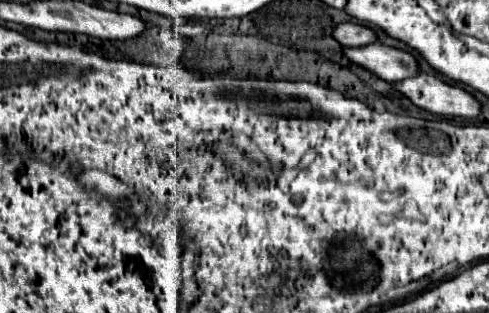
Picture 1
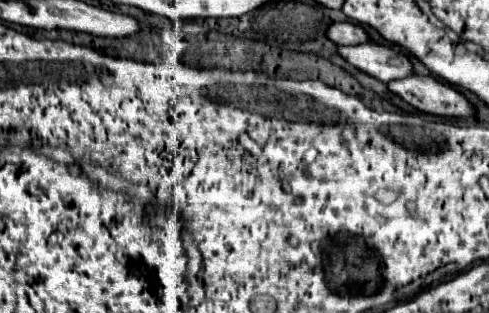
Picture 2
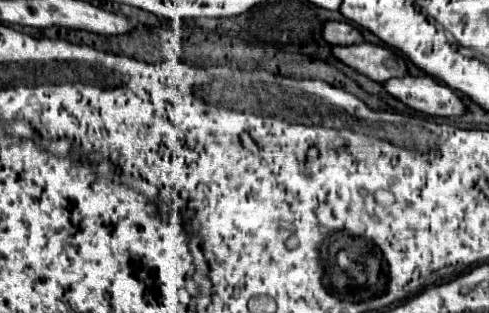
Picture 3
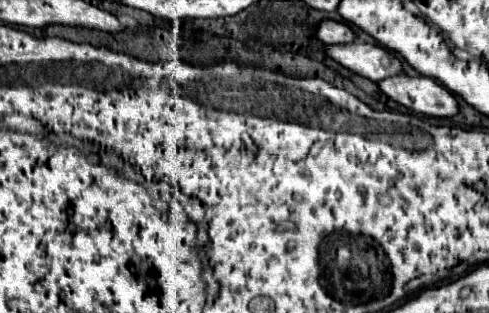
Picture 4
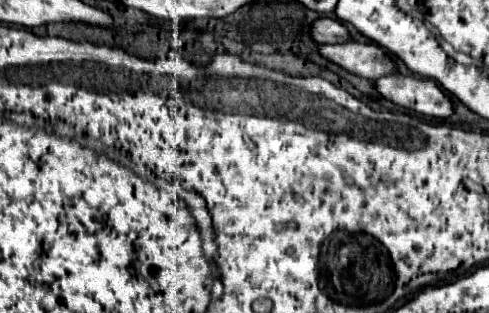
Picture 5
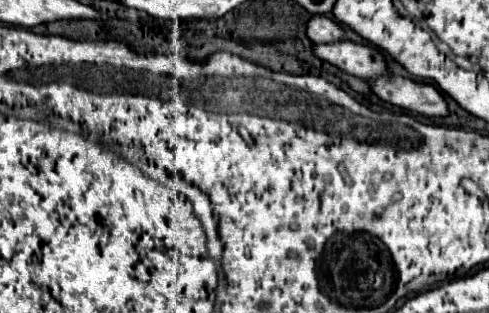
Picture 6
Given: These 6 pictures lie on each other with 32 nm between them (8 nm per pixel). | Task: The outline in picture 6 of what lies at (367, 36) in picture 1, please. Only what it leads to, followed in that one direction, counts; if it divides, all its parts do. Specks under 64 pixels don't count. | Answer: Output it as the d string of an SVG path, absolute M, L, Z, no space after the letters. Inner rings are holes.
M314 16L308 20L308 28L306 28L306 36L314 42L314 44L322 44L322 42L338 42L342 40L342 28L326 18L326 16Z

